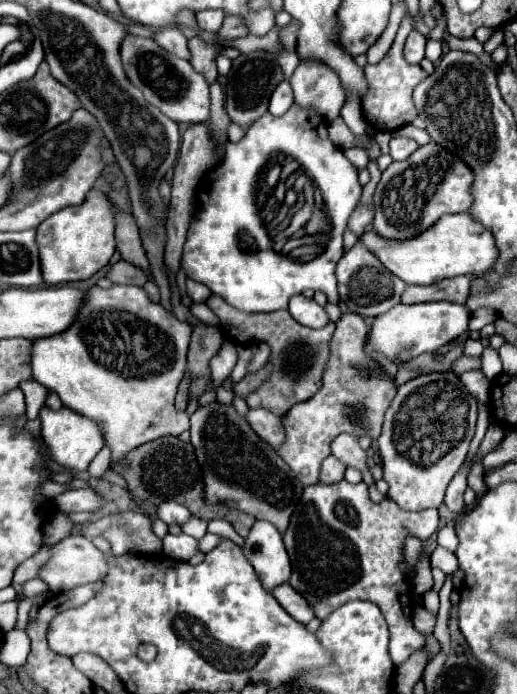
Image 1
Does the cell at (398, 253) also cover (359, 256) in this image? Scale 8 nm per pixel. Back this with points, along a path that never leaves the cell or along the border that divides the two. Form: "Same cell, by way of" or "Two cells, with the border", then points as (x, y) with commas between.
Two cells, with the border (360, 240), (363, 241), (370, 252), (377, 256), (377, 259), (380, 259), (380, 262), (392, 274), (398, 276), (407, 285)

